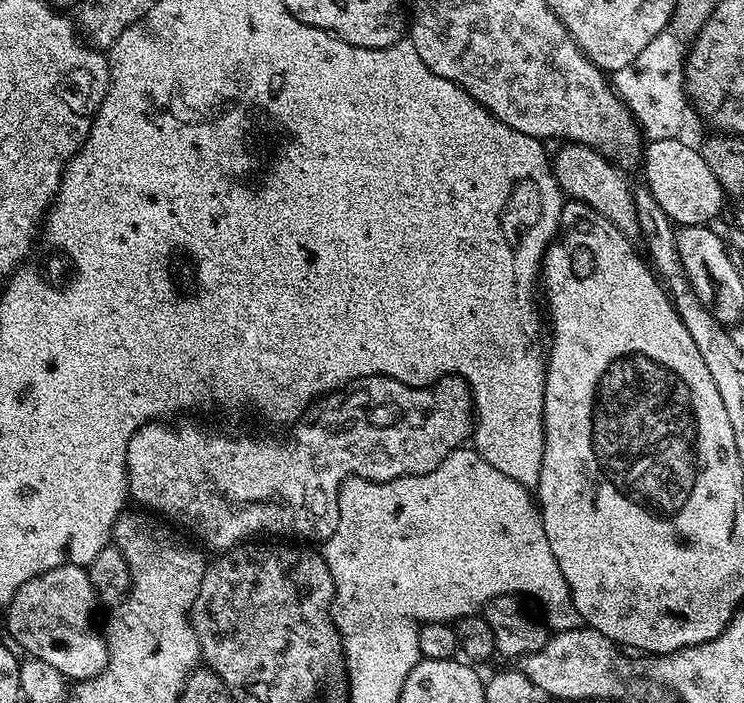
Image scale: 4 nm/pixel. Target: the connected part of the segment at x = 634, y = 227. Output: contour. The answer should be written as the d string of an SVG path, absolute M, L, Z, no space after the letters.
M575 142L565 143L564 148L560 148L551 157L552 174L556 177L560 191L564 193L568 200L578 200L592 207L592 211L602 214L602 218L609 220L614 226L618 226L618 230L622 230L622 234L629 238L640 236L640 223L638 222L638 210L634 206L634 198L632 197L633 185L628 185L628 180L623 171L612 161L606 159L603 154L596 148L591 148L585 144L577 144Z

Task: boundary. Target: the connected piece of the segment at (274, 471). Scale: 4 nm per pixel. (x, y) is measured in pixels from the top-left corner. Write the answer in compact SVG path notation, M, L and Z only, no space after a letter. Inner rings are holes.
M445 374L435 384L429 384L426 388L411 388L389 376L360 376L343 389L342 395L344 397L337 404L335 400L337 397L332 394L322 396L313 402L305 410L304 415L291 425L292 433L289 436L227 436L224 432L215 432L214 429L203 428L200 424L180 424L177 428L171 428L168 422L143 424L128 443L128 453L126 454L128 495L133 501L136 499L140 503L137 505L141 509L152 514L159 514L169 521L177 520L177 522L172 522L179 525L181 529L189 528L197 536L195 539L201 545L209 544L210 547L216 548L215 550L227 550L233 548L235 544L243 544L249 538L255 537L252 536L255 532L273 532L276 535L273 537L276 538L299 538L304 542L316 542L312 540L323 542L334 534L334 530L338 530L338 502L336 499L340 493L340 486L345 480L359 478L374 482L386 482L387 480L397 480L399 476L421 476L437 468L455 448L461 447L467 441L464 440L467 436L469 439L474 432L472 390L468 386L468 381L461 378L459 374Z

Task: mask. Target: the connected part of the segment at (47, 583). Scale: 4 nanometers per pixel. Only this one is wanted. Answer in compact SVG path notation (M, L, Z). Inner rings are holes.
M63 564L54 570L46 570L30 578L30 582L22 582L6 606L11 643L17 649L25 648L29 657L48 662L69 681L94 678L108 661L108 644L104 641L103 631L97 621L96 624L92 621L96 608L96 590L88 577L87 567Z

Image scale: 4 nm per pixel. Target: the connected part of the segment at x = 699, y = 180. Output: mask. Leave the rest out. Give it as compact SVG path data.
M687 139L650 140L642 152L643 183L654 194L658 206L671 218L673 225L713 223L712 219L724 208L726 197L718 178L706 166L699 147L687 144Z

